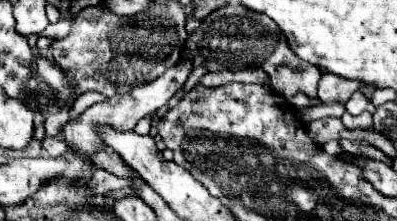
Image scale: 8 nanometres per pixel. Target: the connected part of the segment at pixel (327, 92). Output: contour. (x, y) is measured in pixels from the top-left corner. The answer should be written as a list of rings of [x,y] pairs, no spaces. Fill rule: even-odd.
[[[326,72],[318,82],[318,98],[324,104],[346,102],[358,88],[360,82],[348,82],[348,78],[336,78],[336,74]]]

